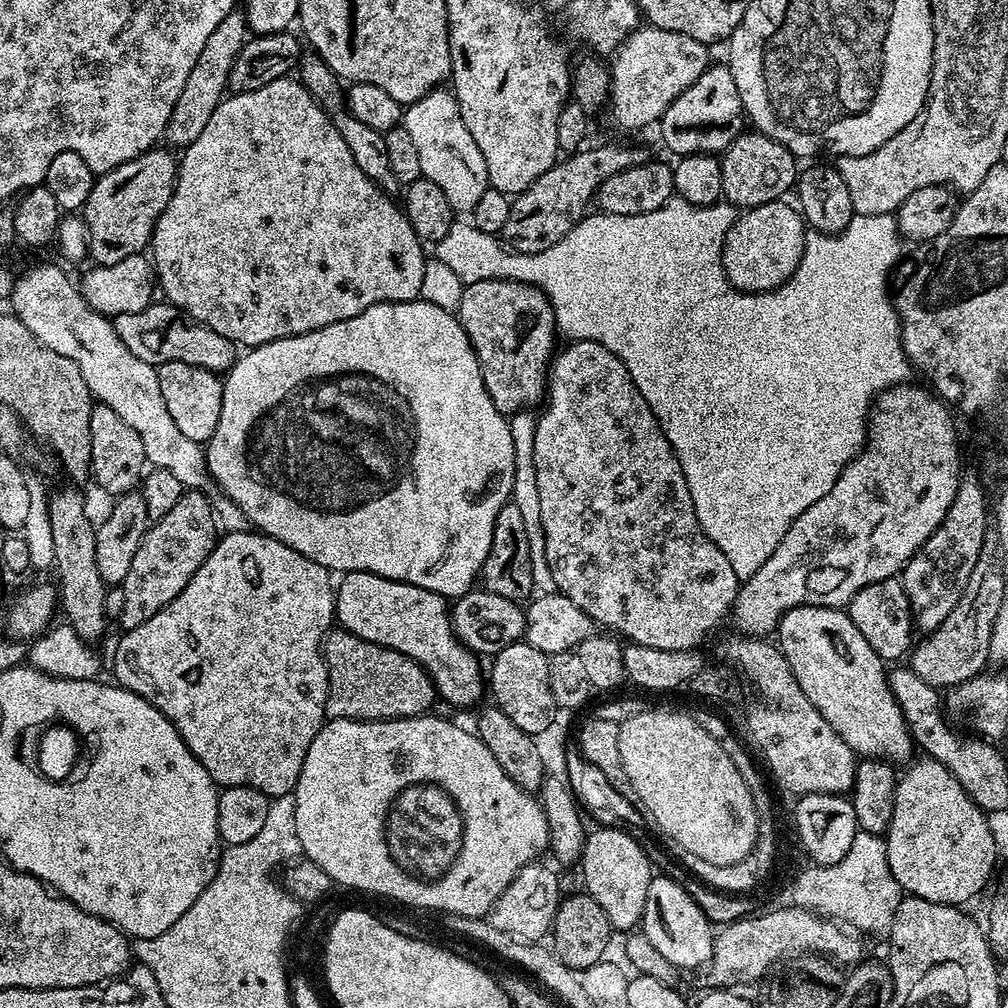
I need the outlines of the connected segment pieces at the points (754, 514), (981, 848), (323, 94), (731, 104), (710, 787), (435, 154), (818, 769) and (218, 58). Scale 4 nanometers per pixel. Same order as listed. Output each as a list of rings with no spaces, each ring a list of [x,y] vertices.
[[[671,198],[660,209],[649,213],[630,217],[592,215],[585,215],[584,219],[577,222],[570,234],[562,238],[562,242],[554,242],[550,250],[542,250],[538,254],[514,252],[496,236],[478,230],[472,223],[454,222],[450,230],[446,230],[446,235],[435,241],[434,256],[454,274],[458,274],[458,278],[462,278],[465,285],[483,280],[517,280],[540,288],[548,295],[548,301],[556,315],[556,327],[563,335],[565,332],[568,338],[587,338],[598,342],[623,362],[634,386],[638,386],[642,398],[646,398],[654,418],[658,418],[658,426],[662,426],[662,434],[666,434],[674,450],[682,466],[682,474],[686,474],[686,486],[690,486],[691,501],[694,502],[695,513],[703,532],[729,559],[736,576],[741,580],[748,579],[770,558],[799,514],[830,492],[834,482],[838,482],[838,474],[842,474],[844,467],[864,447],[869,413],[876,397],[888,388],[909,379],[908,356],[900,346],[900,319],[890,295],[890,288],[888,292],[888,271],[899,262],[900,244],[902,245],[900,227],[896,224],[895,215],[853,215],[850,226],[843,228],[839,234],[809,231],[804,238],[804,253],[798,270],[794,270],[790,279],[771,292],[740,292],[728,280],[722,262],[722,249],[726,234],[736,221],[738,212],[727,202],[694,206],[686,200]]]
[[[931,758],[913,759],[907,765],[908,768],[903,773],[899,773],[895,783],[896,793],[893,802],[893,817],[890,818],[890,824],[884,841],[886,854],[888,855],[889,868],[893,872],[894,878],[900,884],[901,889],[909,896],[917,896],[918,898],[926,898],[930,902],[938,902],[939,904],[954,904],[957,906],[967,905],[967,900],[972,900],[984,887],[988,884],[988,879],[992,876],[992,871],[996,868],[996,836],[992,833],[992,828],[988,825],[989,817],[983,808],[979,808],[974,801],[968,797],[966,790],[962,790],[962,786],[958,782],[958,778],[954,778],[954,774],[950,770],[946,770],[946,766],[942,766],[942,762]]]
[[[308,54],[301,59],[298,65],[298,79],[303,84],[304,89],[316,100],[320,101],[321,105],[326,109],[328,119],[338,130],[338,134],[342,134],[346,146],[350,146],[350,154],[354,154],[354,162],[358,162],[358,166],[362,166],[364,173],[383,192],[395,193],[394,190],[397,191],[398,185],[394,178],[394,170],[390,170],[390,157],[386,154],[384,133],[374,130],[370,126],[366,126],[366,122],[358,122],[358,118],[354,118],[351,107],[346,103],[346,96],[342,88],[340,92],[340,87],[342,87],[340,77],[332,73],[330,66],[326,66],[326,62],[321,60],[319,56]]]
[[[713,63],[670,106],[658,121],[660,136],[664,144],[673,152],[673,157],[693,156],[694,154],[723,154],[745,127],[746,117],[738,86],[734,86],[734,74],[730,74],[727,63]]]
[[[648,706],[644,712],[635,715],[628,721],[619,723],[620,737],[618,738],[618,751],[622,754],[622,766],[626,766],[626,778],[630,778],[630,789],[636,792],[635,799],[642,805],[643,811],[681,848],[681,853],[688,853],[694,858],[702,858],[705,862],[713,863],[714,866],[726,867],[730,864],[742,862],[753,852],[756,840],[761,834],[760,814],[757,812],[757,797],[753,791],[748,788],[748,784],[743,780],[742,775],[735,769],[734,763],[723,750],[722,746],[696,720],[695,715],[687,716],[684,712],[675,712],[672,708],[654,708]]]
[[[437,90],[407,105],[402,112],[402,126],[410,138],[414,138],[414,147],[422,162],[423,179],[434,182],[434,186],[442,189],[453,213],[471,214],[474,206],[478,206],[478,198],[482,198],[490,185],[486,174],[486,158],[482,158],[482,150],[478,150],[478,142],[470,138],[466,122],[462,122],[455,95],[448,90]]]
[[[743,634],[733,637],[724,652],[733,660],[731,663],[737,669],[740,667],[745,678],[756,687],[757,700],[748,712],[748,728],[777,786],[788,792],[796,792],[797,797],[806,794],[842,796],[851,793],[855,786],[858,757],[850,750],[850,746],[846,746],[846,742],[842,742],[834,726],[830,726],[830,722],[818,714],[810,698],[802,694],[784,653],[775,643],[764,638]]]
[[[234,10],[226,14],[222,22],[218,22],[218,27],[214,29],[214,34],[210,34],[202,54],[198,54],[198,62],[194,62],[194,70],[190,70],[190,78],[186,78],[186,86],[182,86],[182,94],[170,114],[170,122],[166,129],[166,140],[169,140],[169,145],[177,144],[177,149],[183,150],[190,146],[190,142],[194,142],[194,138],[198,138],[198,134],[202,134],[206,122],[210,122],[210,114],[214,114],[228,88],[234,58],[238,58],[242,46],[248,39],[250,29],[243,11]]]

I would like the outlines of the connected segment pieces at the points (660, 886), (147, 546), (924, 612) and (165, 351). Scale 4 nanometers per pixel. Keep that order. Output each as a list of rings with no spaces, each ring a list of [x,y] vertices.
[[[653,875],[650,890],[646,890],[646,910],[642,921],[642,931],[645,938],[678,970],[684,968],[703,969],[712,958],[712,941],[714,925],[702,914],[702,910],[686,894],[686,890],[671,875]]]
[[[185,491],[178,503],[162,519],[155,521],[149,527],[141,540],[141,545],[135,551],[134,560],[126,578],[122,583],[124,601],[122,614],[118,621],[124,632],[134,630],[146,622],[146,618],[154,618],[158,610],[162,610],[194,578],[198,566],[206,562],[210,550],[214,550],[218,539],[218,525],[213,519],[209,500],[202,492]]]
[[[965,475],[960,482],[958,494],[954,494],[954,502],[950,502],[950,510],[946,510],[946,518],[926,538],[926,542],[910,558],[908,565],[904,567],[902,573],[902,583],[906,590],[906,598],[910,602],[914,613],[914,624],[917,629],[921,628],[921,633],[932,633],[936,627],[940,626],[951,610],[962,598],[962,592],[966,590],[967,579],[974,569],[974,564],[978,560],[979,551],[982,550],[983,538],[990,529],[990,504],[984,501],[984,488],[974,477]]]
[[[153,302],[134,314],[115,317],[114,325],[122,342],[130,348],[130,353],[155,366],[166,362],[190,362],[190,366],[202,366],[211,372],[224,374],[238,359],[237,345],[210,330],[210,326],[196,323],[167,302]]]

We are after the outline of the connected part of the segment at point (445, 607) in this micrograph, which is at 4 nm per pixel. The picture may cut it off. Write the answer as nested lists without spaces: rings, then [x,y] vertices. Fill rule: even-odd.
[[[345,572],[339,577],[334,588],[336,594],[336,610],[334,620],[339,627],[345,628],[350,634],[358,634],[366,642],[374,642],[383,648],[401,652],[410,657],[419,668],[424,668],[426,674],[436,687],[436,695],[441,701],[453,704],[456,708],[468,708],[471,704],[481,703],[480,695],[486,692],[486,672],[480,669],[481,661],[477,653],[471,652],[466,645],[456,639],[452,629],[450,604],[445,597],[422,590],[422,586],[407,584],[401,580],[382,578],[369,572]]]

